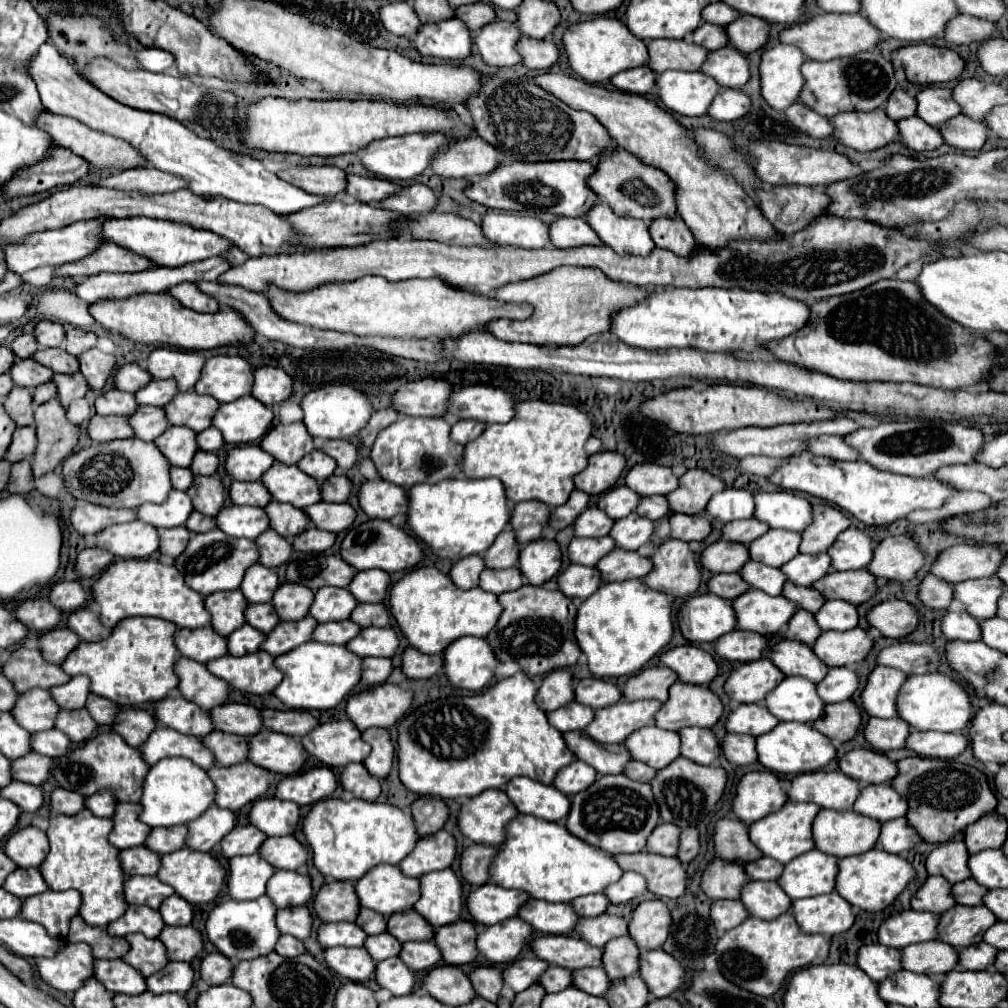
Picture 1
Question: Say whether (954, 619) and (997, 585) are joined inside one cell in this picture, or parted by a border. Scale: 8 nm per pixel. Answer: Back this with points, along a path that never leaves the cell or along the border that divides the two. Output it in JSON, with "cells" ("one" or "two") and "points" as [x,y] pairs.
{"cells":"two","points":[[954,599],[961,601],[966,607],[967,612],[971,616],[977,618],[977,620],[981,621]]}

